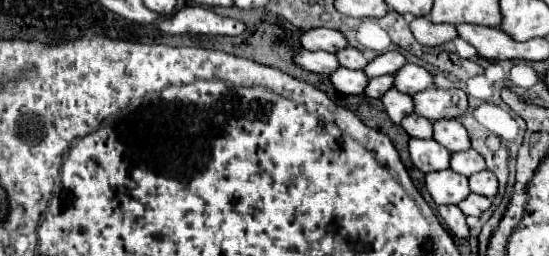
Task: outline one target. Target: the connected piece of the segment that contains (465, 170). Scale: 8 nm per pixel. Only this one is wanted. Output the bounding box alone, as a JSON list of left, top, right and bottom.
[450,150,484,176]

